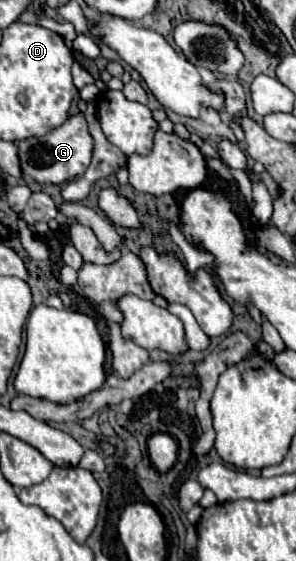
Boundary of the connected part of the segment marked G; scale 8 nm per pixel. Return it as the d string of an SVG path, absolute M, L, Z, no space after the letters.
M83 113L71 115L61 127L55 131L43 135L43 137L29 137L17 143L19 149L19 161L21 161L21 173L25 179L37 183L37 185L59 185L67 179L81 177L85 169L91 163L93 155L93 137L87 129L87 121Z

